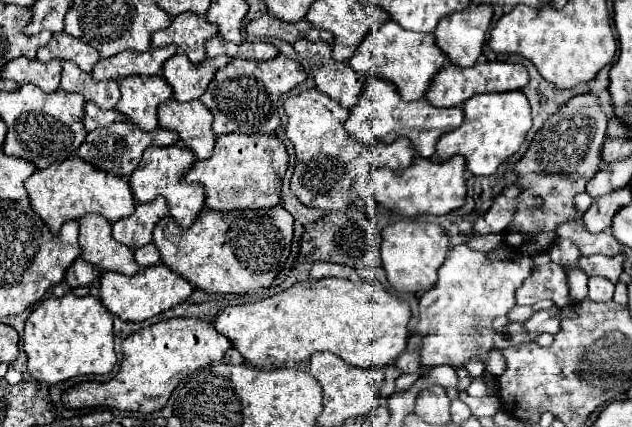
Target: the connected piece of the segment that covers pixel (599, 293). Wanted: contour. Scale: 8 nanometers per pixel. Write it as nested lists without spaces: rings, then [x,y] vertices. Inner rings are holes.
[[[591,276],[589,278],[589,298],[593,302],[613,300],[613,290],[615,290],[615,286],[607,278],[601,278],[601,276]]]

